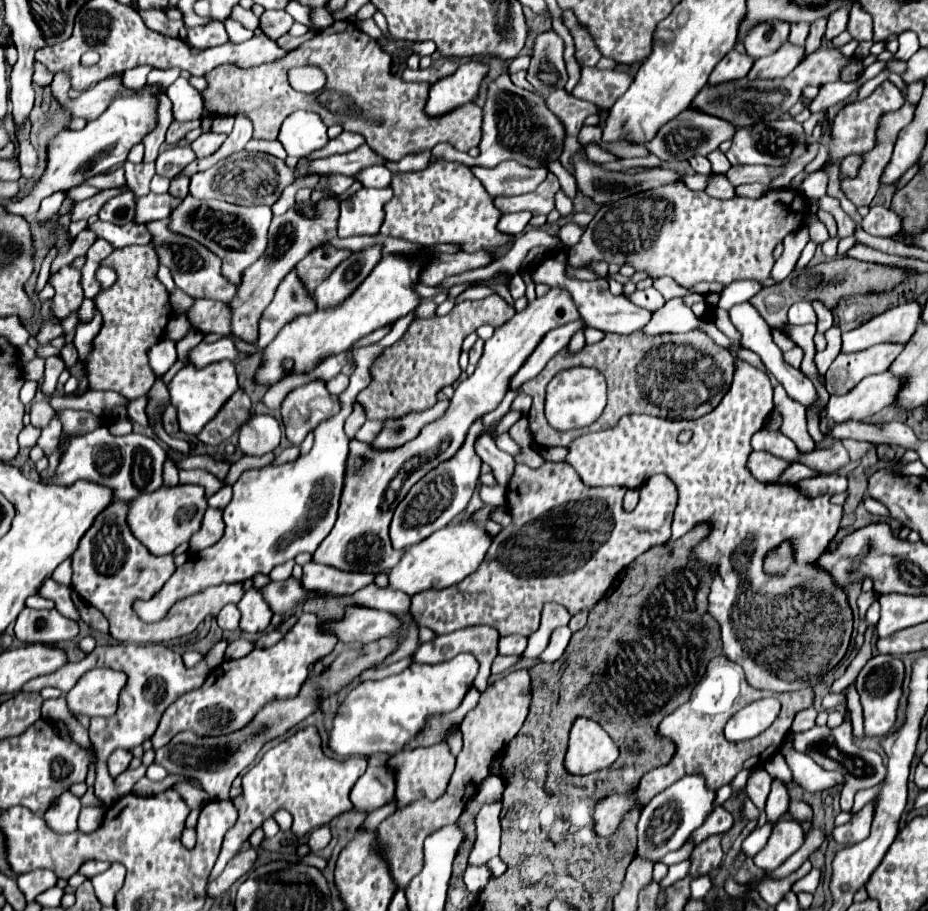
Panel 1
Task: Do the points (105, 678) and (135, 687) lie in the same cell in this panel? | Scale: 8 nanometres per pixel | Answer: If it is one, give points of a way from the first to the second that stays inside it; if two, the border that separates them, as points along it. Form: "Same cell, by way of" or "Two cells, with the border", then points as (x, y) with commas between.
Two cells, with the border (78, 682), (87, 671), (94, 668), (110, 668), (110, 670), (123, 672), (127, 676), (127, 682), (119, 695), (119, 706), (116, 710)

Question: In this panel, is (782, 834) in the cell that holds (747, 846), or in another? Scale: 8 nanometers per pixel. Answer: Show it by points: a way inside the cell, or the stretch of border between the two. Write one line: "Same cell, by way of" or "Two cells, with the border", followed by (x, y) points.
Two cells, with the border (753, 857), (768, 843), (768, 838), (773, 830), (773, 823)

